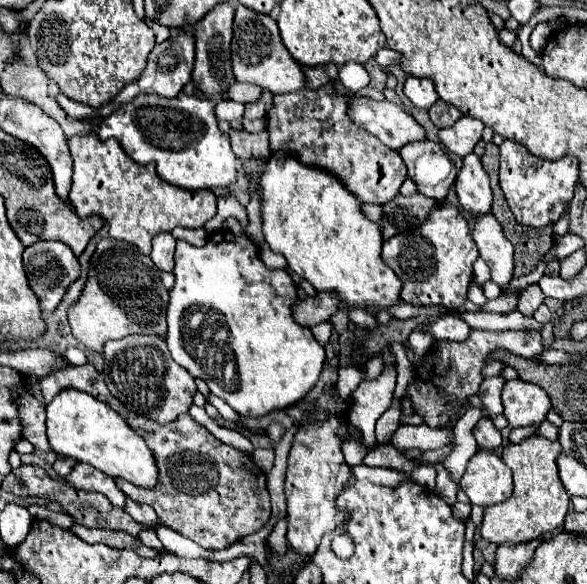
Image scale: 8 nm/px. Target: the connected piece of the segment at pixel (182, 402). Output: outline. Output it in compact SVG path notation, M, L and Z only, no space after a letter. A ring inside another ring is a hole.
M129 335L117 341L109 341L103 351L105 369L103 379L113 397L117 397L129 411L145 415L159 423L169 423L181 413L187 413L197 391L195 379L173 361L167 343L157 335Z

